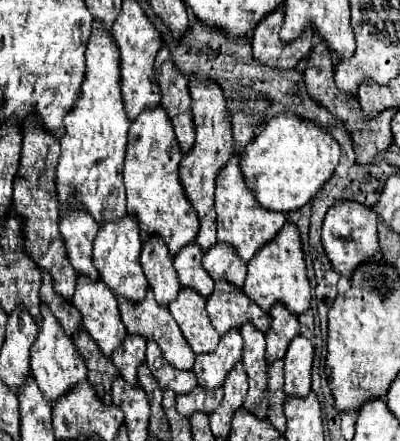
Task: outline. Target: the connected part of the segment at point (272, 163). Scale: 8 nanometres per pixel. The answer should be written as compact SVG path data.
M282 112L282 116L274 116L270 122L266 122L254 142L242 150L240 168L246 184L256 192L256 198L264 208L276 212L290 212L302 208L316 196L322 184L332 176L338 160L340 144L326 132L326 128L318 128L318 124L310 124L310 120L298 120L298 116L290 116L290 112Z

